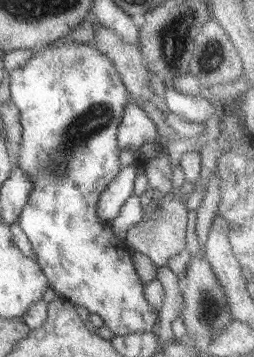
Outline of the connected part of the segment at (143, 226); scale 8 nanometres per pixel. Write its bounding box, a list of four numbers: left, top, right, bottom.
[124,191,189,268]

